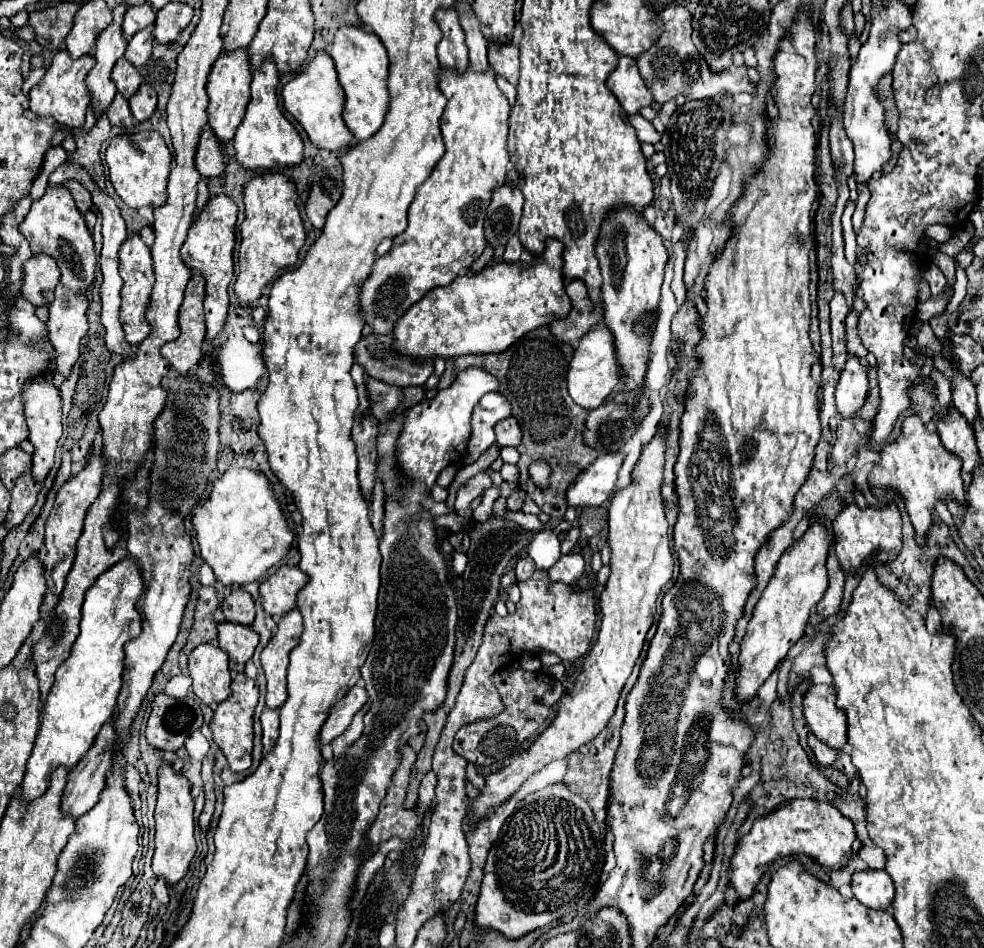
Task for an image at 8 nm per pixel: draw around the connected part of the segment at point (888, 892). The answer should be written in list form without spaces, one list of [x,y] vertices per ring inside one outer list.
[[[867,868],[855,872],[851,878],[851,888],[853,888],[853,896],[861,904],[877,910],[889,908],[895,896],[895,886],[885,870]]]

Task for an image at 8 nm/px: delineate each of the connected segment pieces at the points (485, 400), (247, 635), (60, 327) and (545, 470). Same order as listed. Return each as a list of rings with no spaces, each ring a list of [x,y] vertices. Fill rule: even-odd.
[[[485,394],[479,400],[479,406],[475,406],[471,414],[471,442],[467,444],[467,456],[465,464],[473,464],[481,452],[491,448],[495,444],[495,422],[511,416],[511,406],[509,402],[499,394]]]
[[[219,622],[217,640],[219,640],[219,646],[229,656],[229,668],[233,672],[243,672],[245,662],[253,656],[259,644],[259,634],[253,628],[243,624]]]
[[[61,284],[55,288],[55,300],[49,304],[49,320],[47,320],[49,342],[55,350],[55,370],[63,374],[65,380],[71,376],[71,368],[79,358],[81,338],[87,334],[87,318],[85,318],[87,306],[89,302],[85,292],[71,292],[71,290],[65,290]]]
[[[533,462],[529,468],[529,476],[539,488],[545,488],[549,482],[549,464],[547,462]]]

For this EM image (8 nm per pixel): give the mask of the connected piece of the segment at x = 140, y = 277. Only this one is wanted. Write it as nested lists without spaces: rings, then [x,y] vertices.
[[[133,234],[123,242],[119,248],[119,274],[123,278],[123,288],[121,288],[121,324],[125,330],[125,340],[129,344],[141,344],[143,338],[149,336],[151,324],[145,318],[145,310],[151,302],[151,288],[153,288],[153,260],[151,260],[151,250],[143,244],[143,240]]]

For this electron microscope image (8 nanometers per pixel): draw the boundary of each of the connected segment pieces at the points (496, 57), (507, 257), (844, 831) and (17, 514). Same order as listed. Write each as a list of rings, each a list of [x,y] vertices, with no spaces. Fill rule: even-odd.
[[[489,42],[489,62],[491,68],[507,78],[511,84],[517,84],[519,78],[519,48],[515,44],[495,44]]]
[[[513,236],[513,238],[507,242],[507,246],[505,246],[503,260],[505,260],[505,262],[509,262],[509,264],[513,264],[513,262],[517,262],[517,260],[519,260],[521,252],[523,252],[523,246],[521,246],[519,238],[517,238],[517,236]]]
[[[795,798],[783,802],[771,814],[755,818],[751,830],[737,840],[737,848],[729,866],[729,880],[737,890],[739,898],[751,898],[755,884],[761,880],[763,866],[769,866],[781,856],[799,852],[815,858],[825,872],[835,872],[843,868],[853,856],[855,838],[857,836],[853,830],[853,822],[845,818],[835,806],[819,800]]]
[[[21,474],[15,488],[11,490],[11,504],[9,504],[9,512],[5,518],[5,528],[13,530],[15,526],[19,526],[25,516],[31,512],[31,508],[37,502],[37,494],[43,488],[43,482],[35,482],[31,478],[31,474]]]

